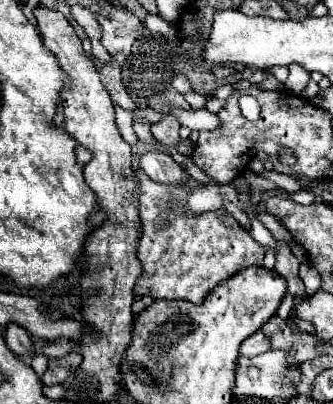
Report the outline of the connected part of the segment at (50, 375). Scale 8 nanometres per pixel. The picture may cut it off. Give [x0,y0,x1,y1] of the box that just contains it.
[41,351,81,385]

